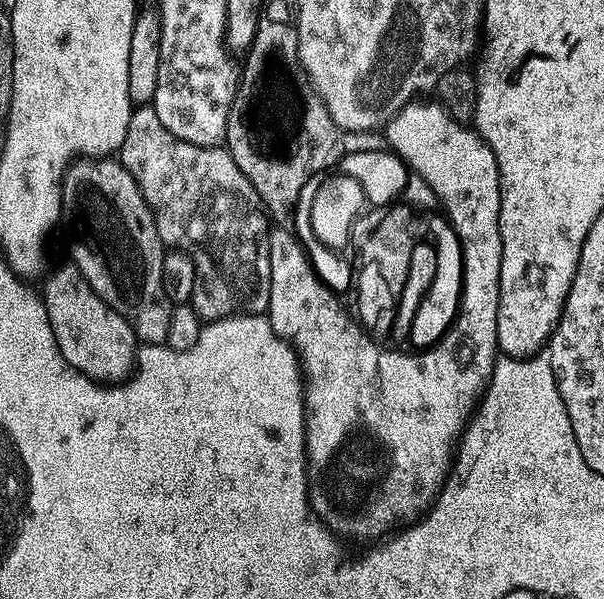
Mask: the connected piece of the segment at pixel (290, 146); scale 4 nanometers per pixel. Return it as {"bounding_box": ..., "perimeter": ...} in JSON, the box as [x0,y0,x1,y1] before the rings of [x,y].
{"bounding_box":[226,27,387,221],"perimeter":[[[276,27],[276,35],[280,39],[257,39],[254,37],[251,47],[246,52],[248,60],[242,63],[240,86],[244,91],[244,147],[226,147],[234,157],[234,165],[246,173],[250,185],[258,193],[264,203],[264,210],[273,220],[280,221],[283,215],[288,215],[296,207],[304,186],[315,177],[319,171],[327,167],[335,168],[340,160],[352,151],[387,151],[387,134],[380,131],[358,131],[349,133],[342,130],[330,117],[326,105],[312,88],[308,74],[298,53],[298,37],[296,29]]]}

